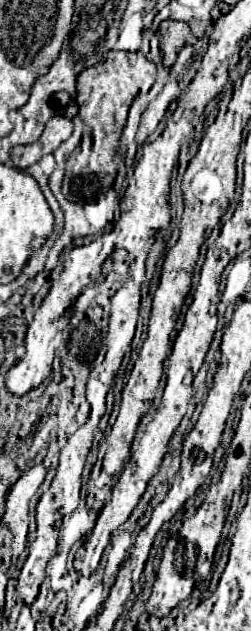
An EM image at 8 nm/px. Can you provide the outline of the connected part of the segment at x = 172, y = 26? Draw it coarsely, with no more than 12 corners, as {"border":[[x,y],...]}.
{"border":[[164,20],[160,38],[164,66],[170,68],[190,36],[190,26]]}

